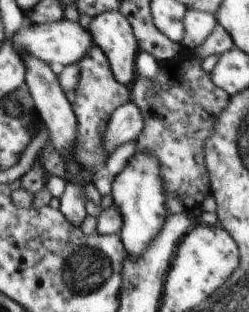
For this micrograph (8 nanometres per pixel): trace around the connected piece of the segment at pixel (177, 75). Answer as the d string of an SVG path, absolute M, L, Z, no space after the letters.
M182 48L176 59L161 64L154 78L137 78L130 95L144 119L135 152L155 156L159 162L165 208L172 214L190 213L198 209L207 196L212 196L203 146L213 132L220 110L230 98L227 92L215 86L210 74L200 66L203 60L197 56L196 49Z

